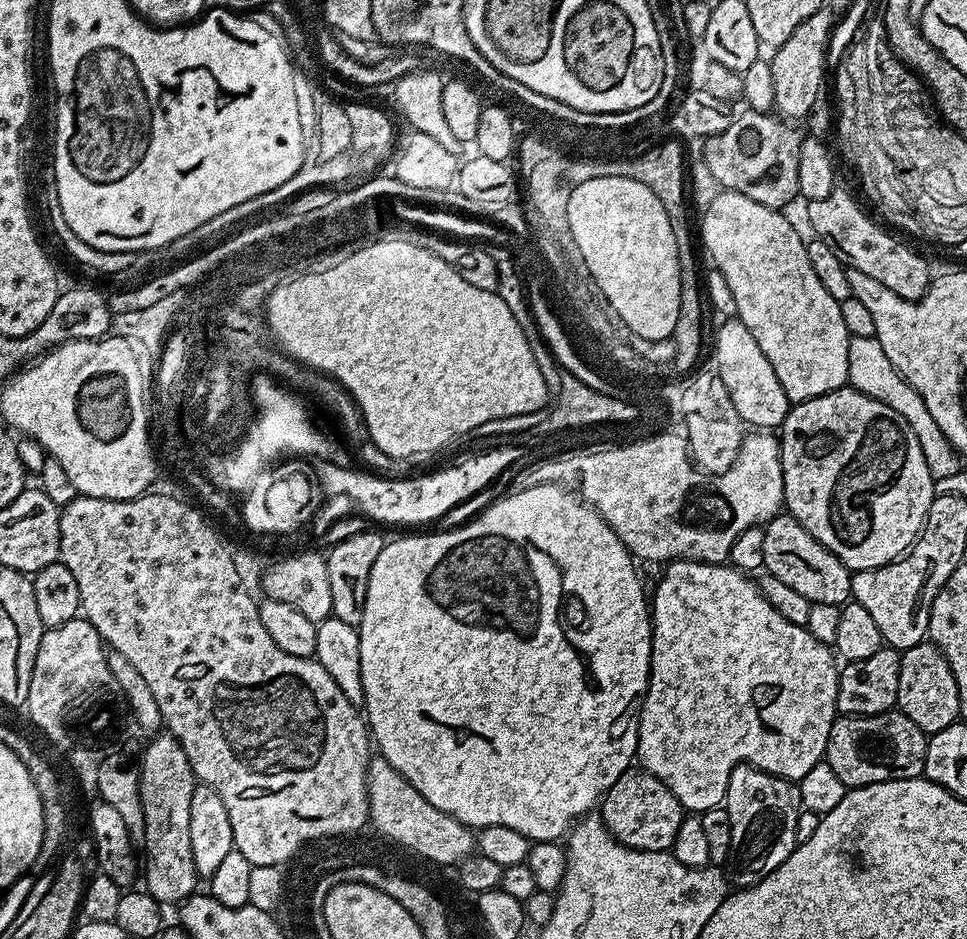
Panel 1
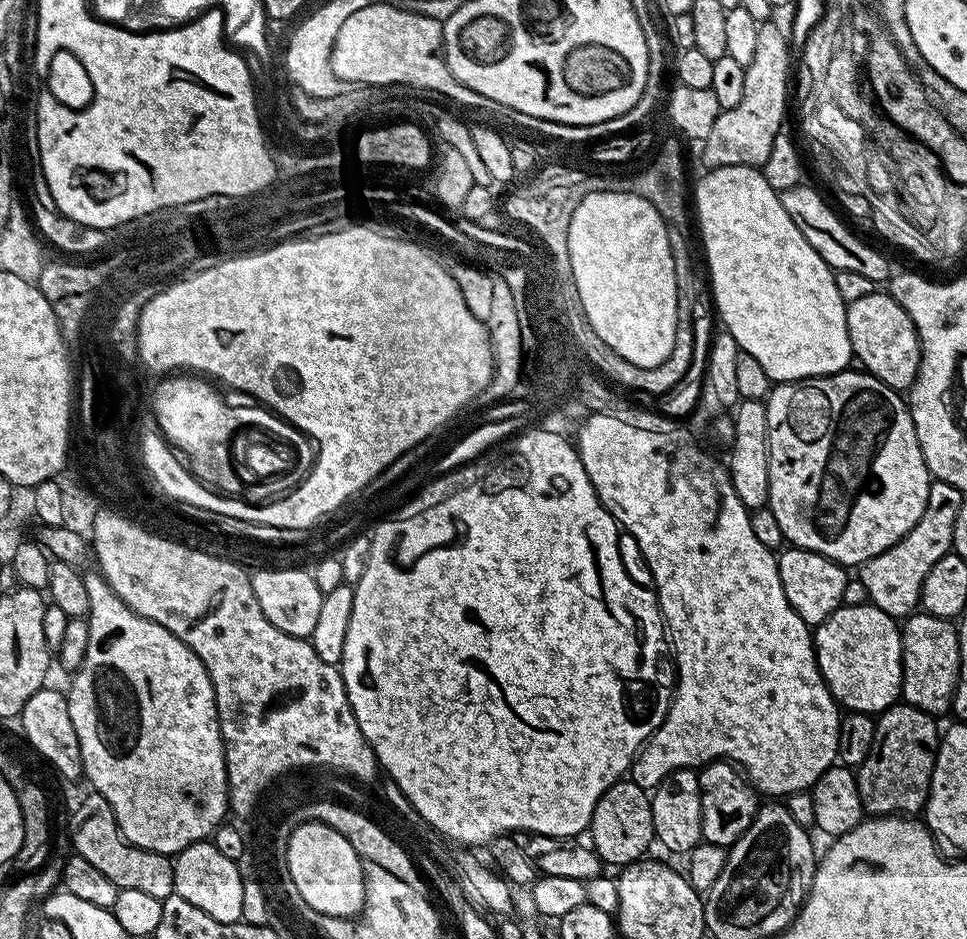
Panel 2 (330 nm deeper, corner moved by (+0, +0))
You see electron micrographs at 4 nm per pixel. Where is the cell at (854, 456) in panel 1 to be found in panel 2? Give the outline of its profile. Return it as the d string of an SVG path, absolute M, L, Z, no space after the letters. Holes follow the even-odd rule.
M852 371L836 372L832 376L814 376L811 380L780 382L766 397L770 458L770 494L767 507L771 508L774 518L778 518L778 526L782 526L782 534L789 545L814 550L836 564L845 566L866 563L870 558L882 554L882 550L890 550L894 542L898 542L910 530L914 530L918 518L922 518L922 510L926 510L930 483L930 473L922 458L922 446L918 446L918 434L914 430L914 422L905 397L897 389L886 386L878 378L874 378L869 372Z

